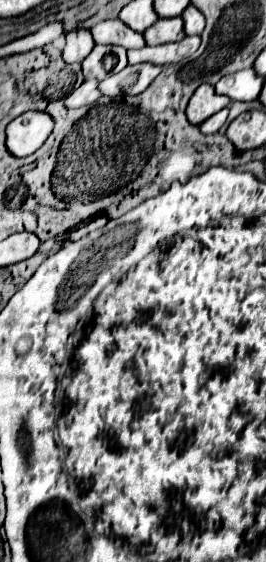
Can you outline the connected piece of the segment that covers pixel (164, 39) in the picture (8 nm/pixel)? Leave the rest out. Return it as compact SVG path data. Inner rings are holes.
M180 16L168 18L168 20L158 20L154 26L150 26L144 32L146 44L148 46L158 46L158 44L168 44L168 42L180 42L184 38L184 22Z

